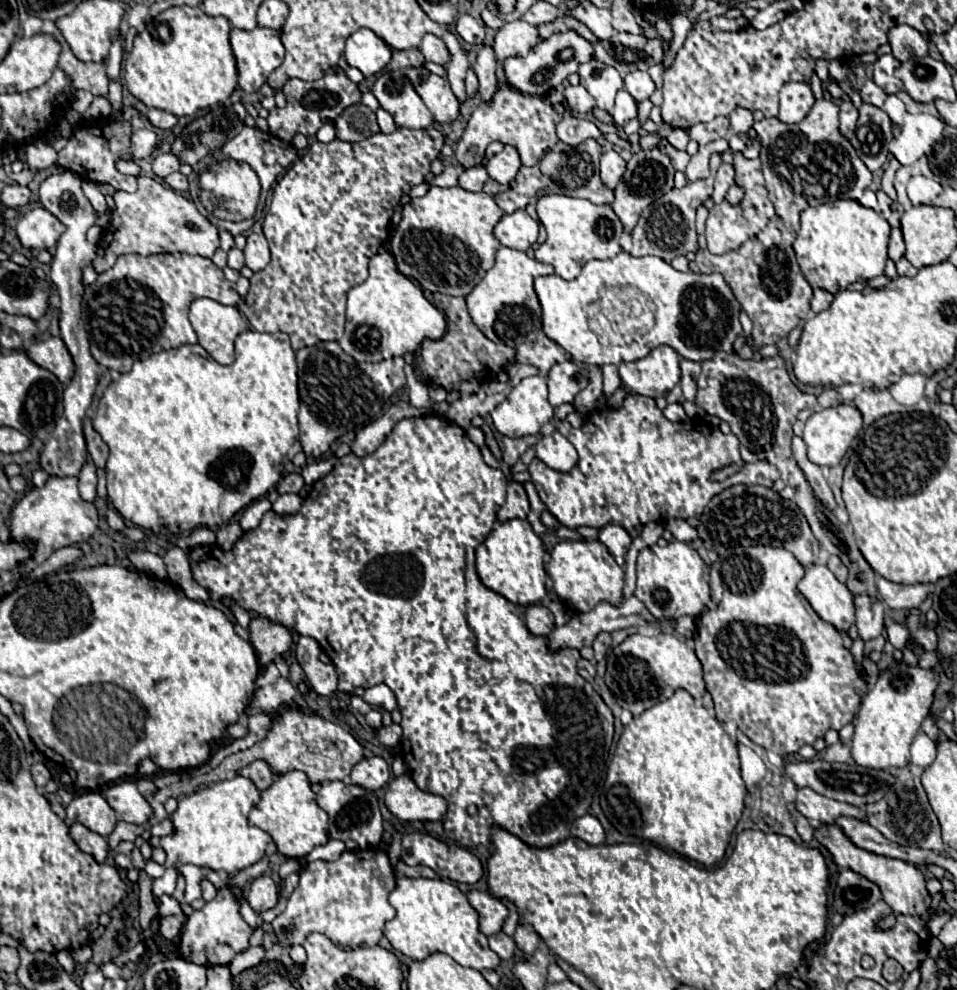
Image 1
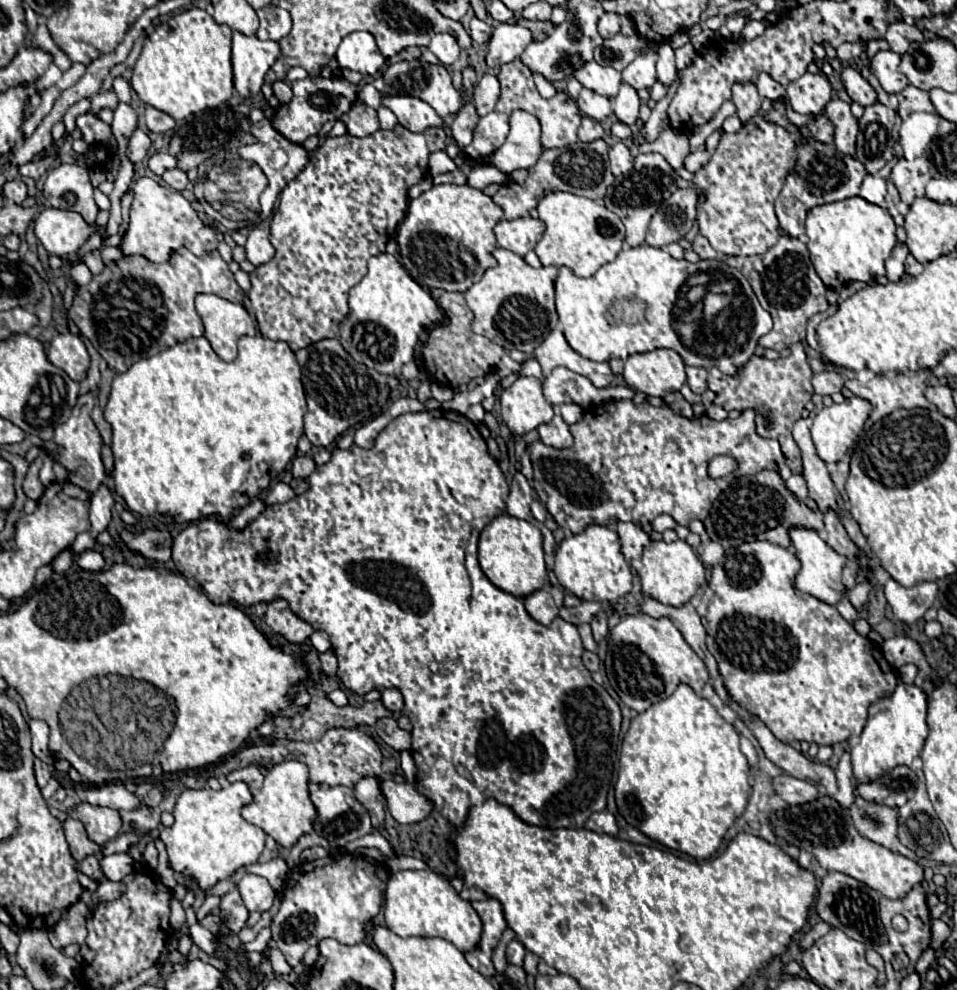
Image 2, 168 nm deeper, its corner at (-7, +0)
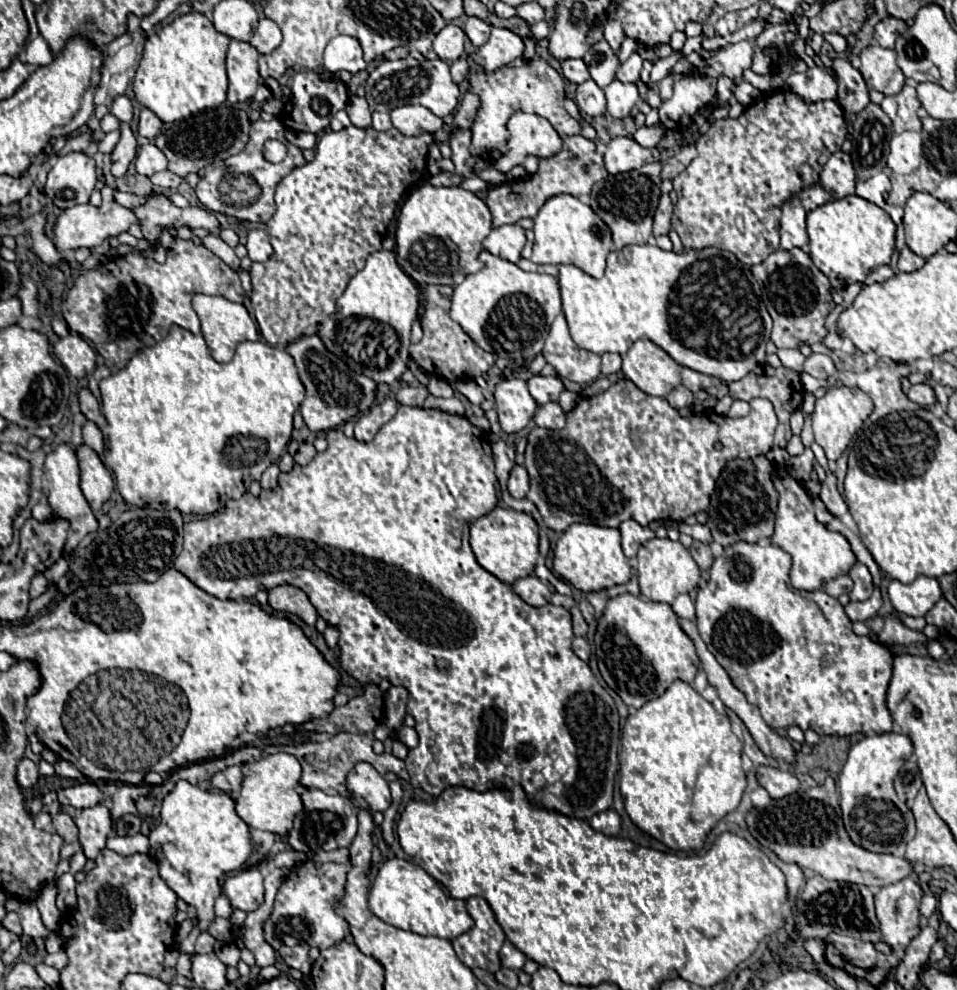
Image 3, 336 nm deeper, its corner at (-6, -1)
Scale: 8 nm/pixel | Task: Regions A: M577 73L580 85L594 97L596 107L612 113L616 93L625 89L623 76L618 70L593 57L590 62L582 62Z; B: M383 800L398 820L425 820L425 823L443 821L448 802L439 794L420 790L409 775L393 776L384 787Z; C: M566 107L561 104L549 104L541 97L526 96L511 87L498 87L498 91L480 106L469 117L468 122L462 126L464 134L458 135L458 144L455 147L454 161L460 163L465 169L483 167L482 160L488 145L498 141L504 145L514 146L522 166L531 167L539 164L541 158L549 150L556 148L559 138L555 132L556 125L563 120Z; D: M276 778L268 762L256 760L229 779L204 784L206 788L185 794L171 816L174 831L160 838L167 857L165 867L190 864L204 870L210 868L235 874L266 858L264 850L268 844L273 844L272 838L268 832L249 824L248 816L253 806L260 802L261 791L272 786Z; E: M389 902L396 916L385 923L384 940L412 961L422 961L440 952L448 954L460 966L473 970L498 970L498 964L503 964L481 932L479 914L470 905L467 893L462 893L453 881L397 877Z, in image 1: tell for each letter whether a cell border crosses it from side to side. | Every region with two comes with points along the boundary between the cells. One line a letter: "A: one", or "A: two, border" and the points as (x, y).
A: one
B: one
C: one
D: two, border (236, 774), (247, 777), (260, 791)
E: one

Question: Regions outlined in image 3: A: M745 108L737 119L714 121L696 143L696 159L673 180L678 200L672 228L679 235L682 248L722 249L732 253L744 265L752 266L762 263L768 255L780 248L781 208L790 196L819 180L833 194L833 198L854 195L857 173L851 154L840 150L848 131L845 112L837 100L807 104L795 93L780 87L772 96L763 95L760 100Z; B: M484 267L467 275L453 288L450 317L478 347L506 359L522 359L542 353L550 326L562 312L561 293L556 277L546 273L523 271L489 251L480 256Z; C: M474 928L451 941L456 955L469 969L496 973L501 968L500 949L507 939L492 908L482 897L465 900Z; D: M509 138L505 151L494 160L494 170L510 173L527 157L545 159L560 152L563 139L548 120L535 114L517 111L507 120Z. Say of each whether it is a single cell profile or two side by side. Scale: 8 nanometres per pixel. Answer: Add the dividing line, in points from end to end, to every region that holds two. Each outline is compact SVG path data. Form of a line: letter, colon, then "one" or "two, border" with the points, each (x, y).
A: two, border (839, 150), (836, 150), (826, 160), (819, 172), (819, 179)
B: one
C: one
D: one

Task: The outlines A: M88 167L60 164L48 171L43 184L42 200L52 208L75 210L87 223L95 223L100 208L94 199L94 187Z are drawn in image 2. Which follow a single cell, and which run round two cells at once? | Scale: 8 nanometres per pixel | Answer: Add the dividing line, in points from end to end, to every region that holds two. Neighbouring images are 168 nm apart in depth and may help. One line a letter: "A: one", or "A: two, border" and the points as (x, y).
A: one

